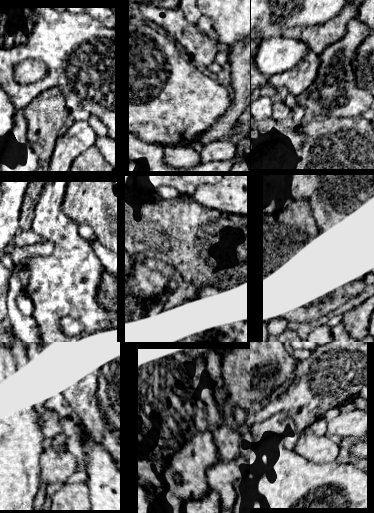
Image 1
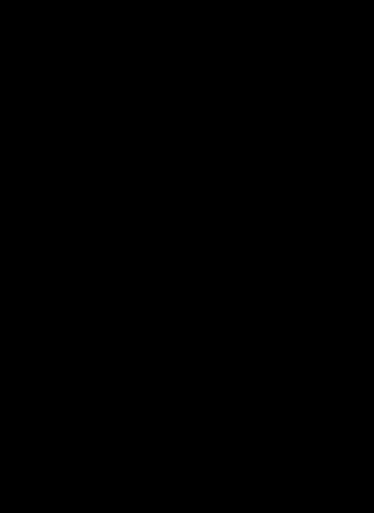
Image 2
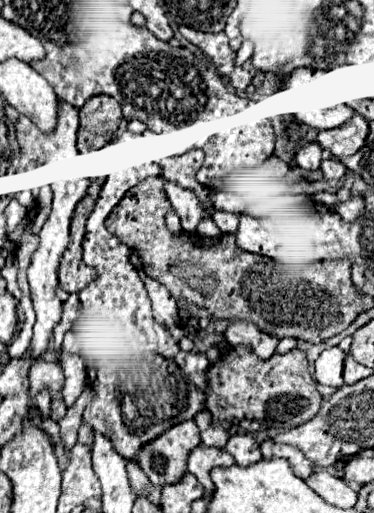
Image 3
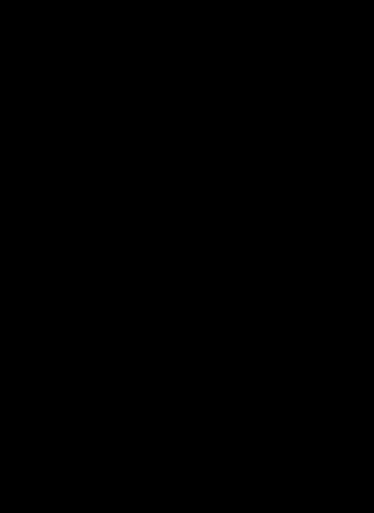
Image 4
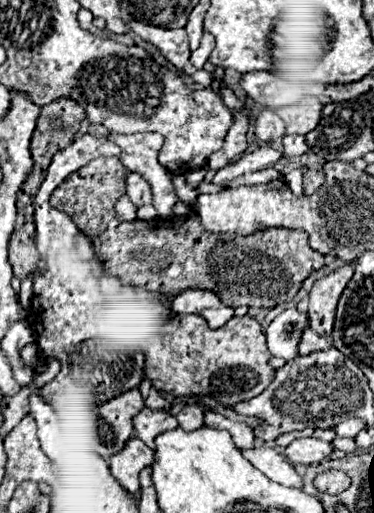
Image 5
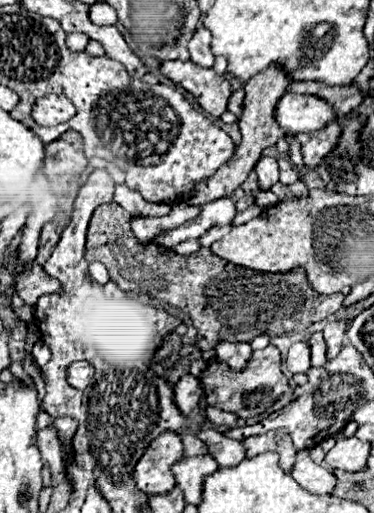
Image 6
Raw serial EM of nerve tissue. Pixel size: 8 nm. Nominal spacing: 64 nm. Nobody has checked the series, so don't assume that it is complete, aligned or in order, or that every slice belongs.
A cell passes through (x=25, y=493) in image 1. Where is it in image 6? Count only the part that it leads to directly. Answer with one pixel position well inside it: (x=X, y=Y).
(x=5, y=504)

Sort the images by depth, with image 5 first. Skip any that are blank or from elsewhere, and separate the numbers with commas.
5, 3, 1, 6

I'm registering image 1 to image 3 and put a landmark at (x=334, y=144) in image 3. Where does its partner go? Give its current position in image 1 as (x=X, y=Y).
(x=283, y=85)

